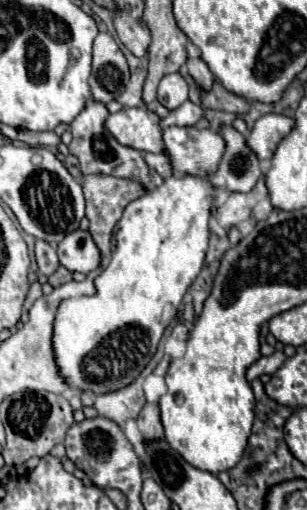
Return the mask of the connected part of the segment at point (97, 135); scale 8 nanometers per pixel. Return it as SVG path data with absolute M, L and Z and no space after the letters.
M92 100L84 108L84 112L80 112L74 118L74 122L70 124L72 142L70 142L68 150L70 150L70 154L74 154L80 160L82 176L88 176L88 174L108 174L108 176L114 176L114 178L128 178L132 182L148 186L150 184L150 168L144 162L142 152L138 152L134 148L126 148L120 142L116 142L116 138L104 128L106 116L108 116L106 104L100 104L96 100Z

